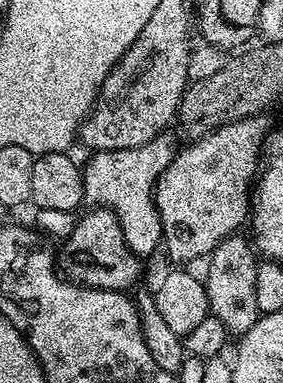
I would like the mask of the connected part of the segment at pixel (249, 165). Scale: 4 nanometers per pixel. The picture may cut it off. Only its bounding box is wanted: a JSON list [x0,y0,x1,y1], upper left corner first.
[155,115,267,263]

